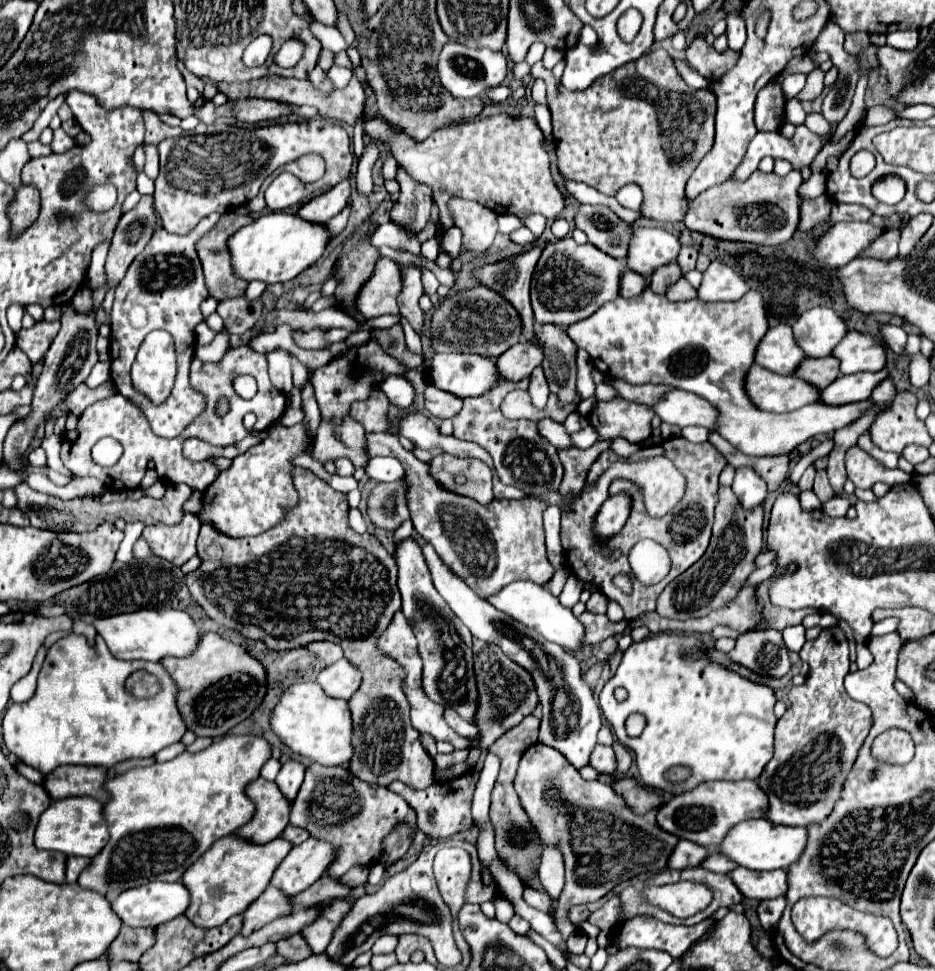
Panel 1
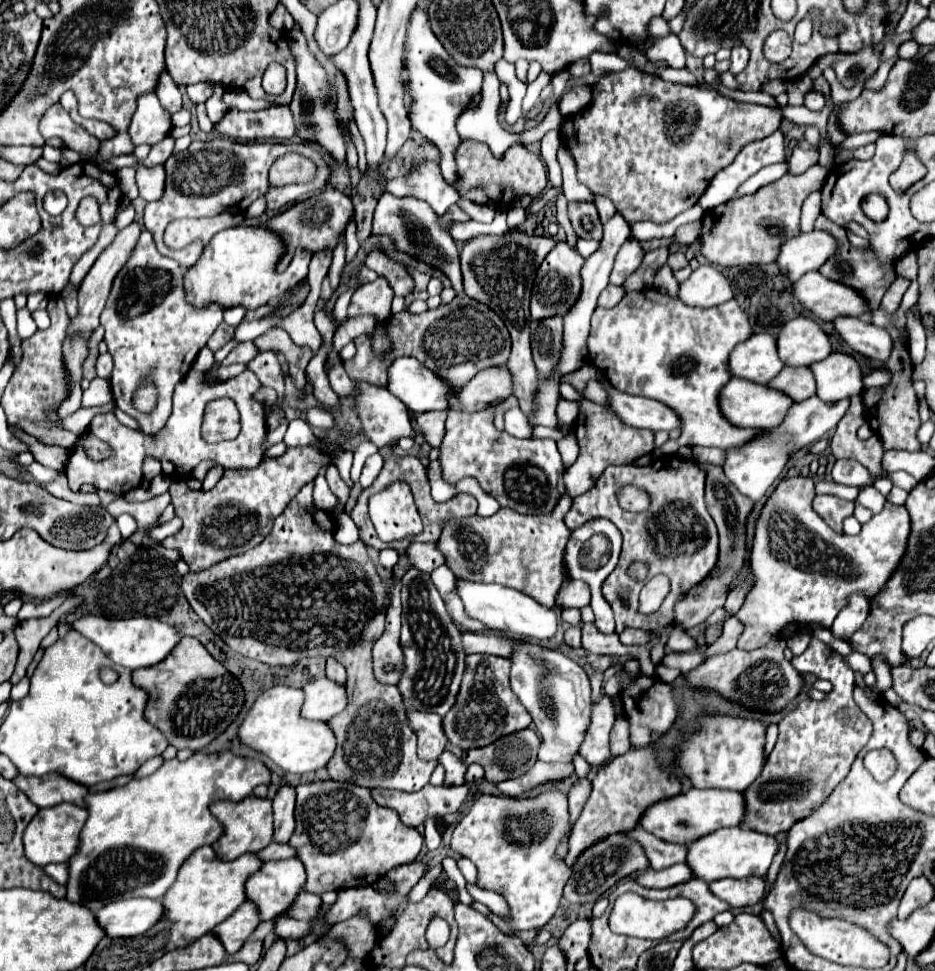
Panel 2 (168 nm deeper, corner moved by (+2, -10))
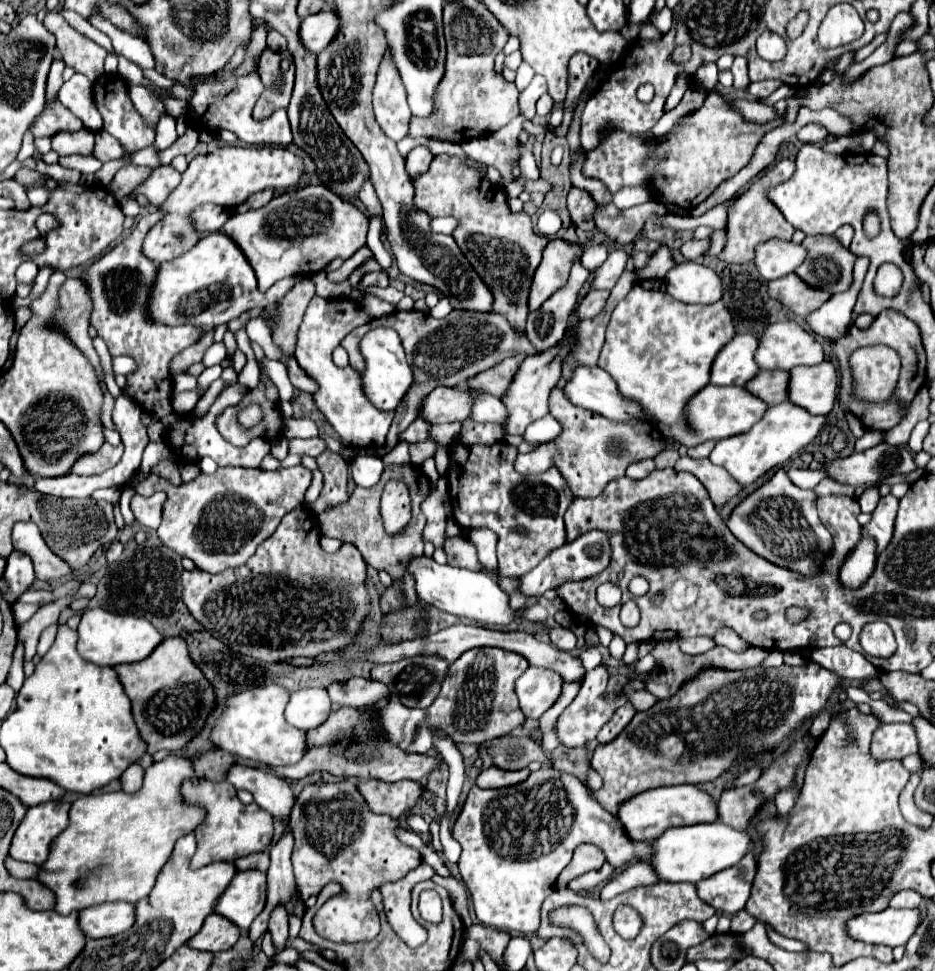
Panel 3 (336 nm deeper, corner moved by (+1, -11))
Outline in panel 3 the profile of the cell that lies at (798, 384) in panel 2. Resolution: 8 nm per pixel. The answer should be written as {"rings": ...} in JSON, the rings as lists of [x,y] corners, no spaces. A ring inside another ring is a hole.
{"rings":[[[763,370],[755,382],[747,384],[747,388],[769,406],[775,406],[785,402],[789,396],[789,374],[783,370]]]}

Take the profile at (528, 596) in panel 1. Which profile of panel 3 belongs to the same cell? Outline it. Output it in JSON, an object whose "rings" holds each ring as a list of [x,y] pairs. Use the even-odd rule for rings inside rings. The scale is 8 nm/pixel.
{"rings":[[[427,556],[415,558],[409,564],[409,570],[415,576],[417,596],[429,606],[435,606],[459,618],[479,622],[481,626],[487,626],[487,628],[509,626],[517,618],[517,612],[509,606],[509,596],[497,586],[495,578],[489,576],[487,572],[471,572],[465,568],[453,568],[449,564],[441,566]]]}

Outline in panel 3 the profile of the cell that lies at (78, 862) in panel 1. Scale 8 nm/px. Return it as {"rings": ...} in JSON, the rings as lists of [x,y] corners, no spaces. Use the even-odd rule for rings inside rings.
{"rings":[[[7,858],[5,866],[11,872],[11,876],[15,876],[15,878],[37,878],[39,872],[41,872],[41,866],[19,862],[19,860],[13,860],[13,858]]]}

